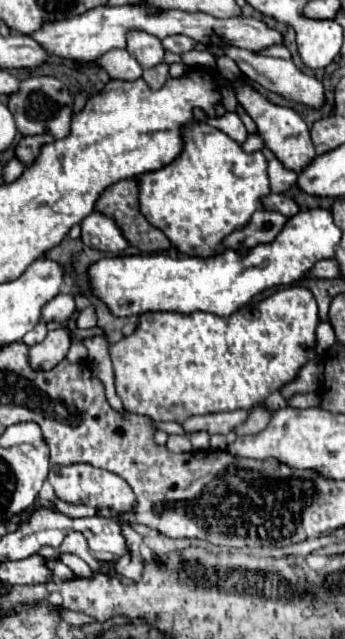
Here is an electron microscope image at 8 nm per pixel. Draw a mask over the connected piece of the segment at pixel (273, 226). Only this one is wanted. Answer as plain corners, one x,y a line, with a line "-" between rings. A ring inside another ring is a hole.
257,210
251,218
251,222
243,230
231,232
225,240
225,248
235,248
235,250
247,250
263,242
275,240
275,236
281,232
283,224
287,218
279,212
269,212
269,210

